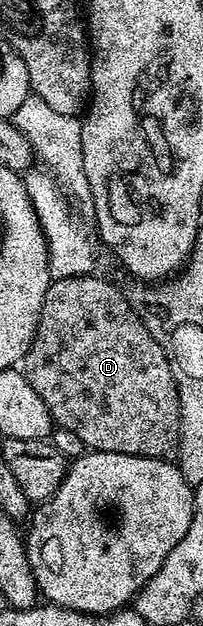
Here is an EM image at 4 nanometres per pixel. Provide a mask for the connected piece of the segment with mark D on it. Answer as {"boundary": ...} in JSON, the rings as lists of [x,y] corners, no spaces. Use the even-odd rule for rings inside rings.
{"boundary":[[[95,276],[55,277],[51,285],[43,290],[43,302],[37,315],[35,334],[29,338],[27,351],[21,357],[21,372],[33,387],[33,391],[41,395],[45,407],[49,407],[52,422],[60,429],[73,431],[73,435],[77,435],[77,439],[81,439],[88,450],[96,453],[124,453],[134,457],[174,458],[179,452],[179,392],[169,359],[157,343],[157,339],[145,327],[143,318],[137,311],[133,311],[133,307],[127,301],[126,292],[122,288],[118,289],[113,282]]]}

